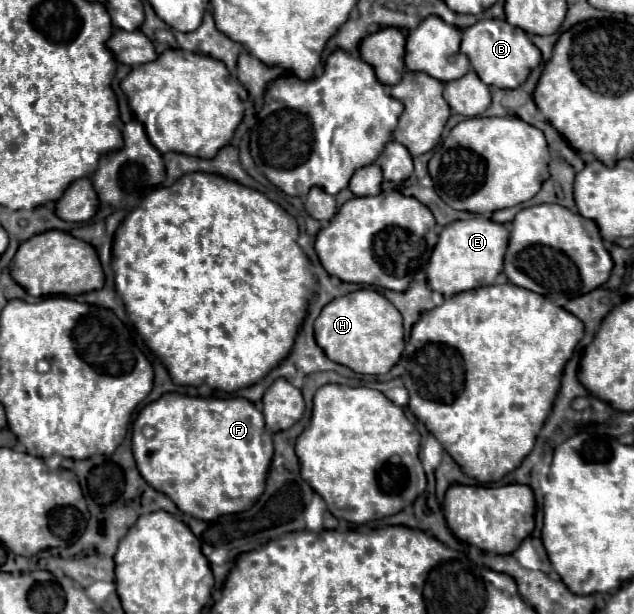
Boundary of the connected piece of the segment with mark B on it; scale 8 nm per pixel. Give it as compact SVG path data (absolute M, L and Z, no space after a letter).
M480 19L476 25L464 29L460 51L470 59L470 65L486 85L500 89L520 87L542 59L540 49L530 41L528 33L502 19Z

